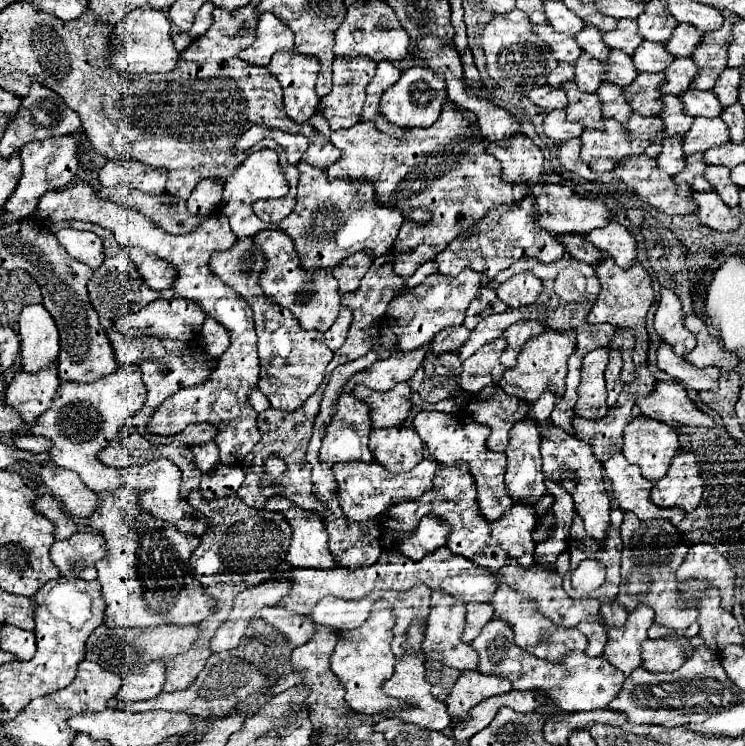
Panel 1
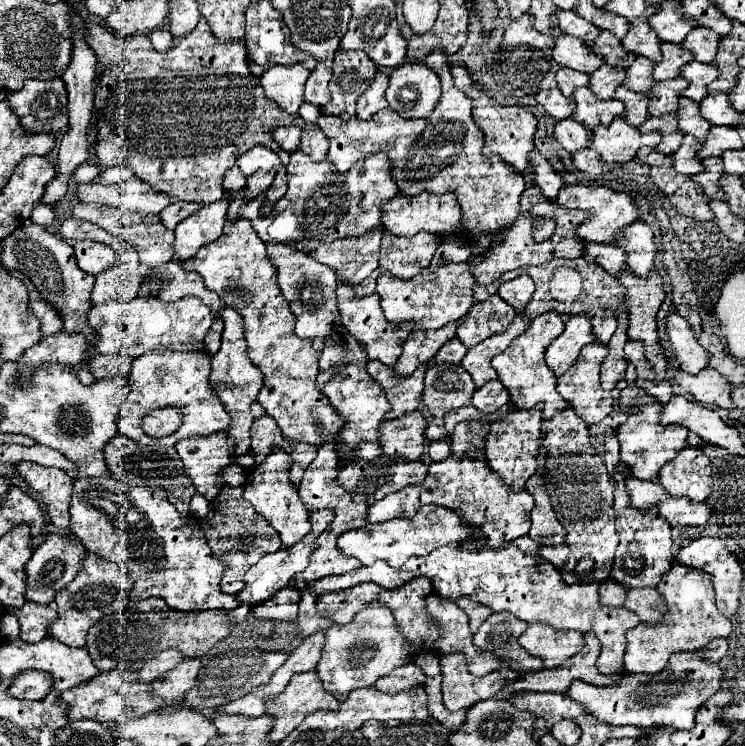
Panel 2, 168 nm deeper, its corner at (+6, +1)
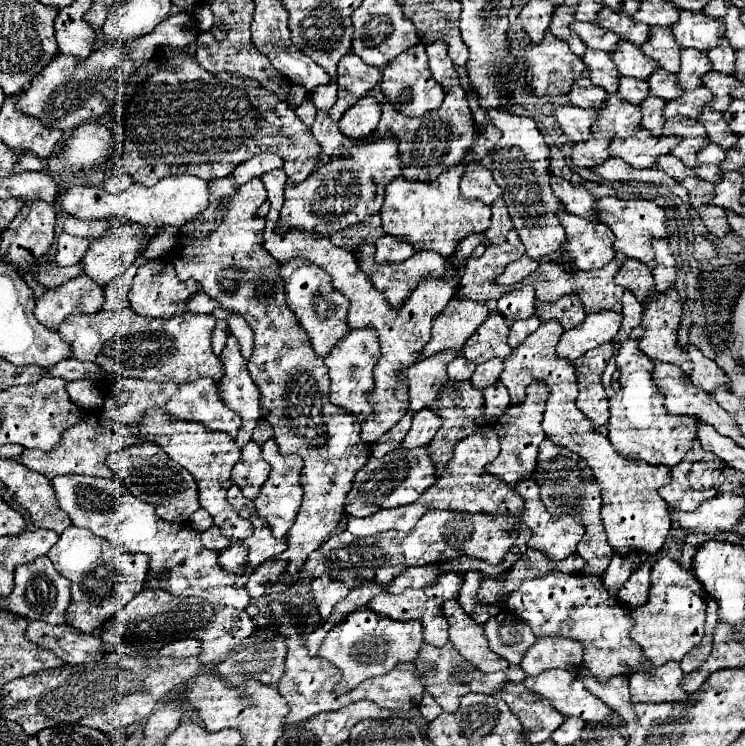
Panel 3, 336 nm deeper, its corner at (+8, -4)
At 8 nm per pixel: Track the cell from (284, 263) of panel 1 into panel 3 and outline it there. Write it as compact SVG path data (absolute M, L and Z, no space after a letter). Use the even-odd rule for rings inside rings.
M291 260L281 266L281 276L285 280L287 306L299 318L301 326L309 332L313 350L325 358L339 338L347 336L351 328L347 326L347 300L331 286L331 276L323 268L307 260Z

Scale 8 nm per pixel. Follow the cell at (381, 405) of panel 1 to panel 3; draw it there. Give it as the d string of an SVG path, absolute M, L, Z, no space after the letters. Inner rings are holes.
M441 352L429 358L415 362L409 370L405 370L405 378L409 380L409 412L415 414L431 404L435 404L439 390L447 384L447 364L455 360L459 352Z

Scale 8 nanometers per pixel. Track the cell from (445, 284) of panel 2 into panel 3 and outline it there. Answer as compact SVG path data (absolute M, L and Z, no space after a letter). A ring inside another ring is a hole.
M363 242L363 244L359 244L357 252L355 252L355 260L359 262L359 266L367 266L365 274L371 278L373 286L385 294L387 302L393 308L399 308L407 300L407 296L415 290L415 286L419 284L419 280L427 278L429 274L431 276L439 276L439 274L443 276L445 274L445 258L439 256L437 252L415 252L413 258L409 258L409 260L403 260L403 262L397 262L397 264L375 266L375 242Z

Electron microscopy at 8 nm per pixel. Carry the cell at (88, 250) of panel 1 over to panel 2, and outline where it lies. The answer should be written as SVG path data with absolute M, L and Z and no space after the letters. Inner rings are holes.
M71 241L77 257L77 265L91 275L97 275L113 265L115 253L111 247L97 241Z

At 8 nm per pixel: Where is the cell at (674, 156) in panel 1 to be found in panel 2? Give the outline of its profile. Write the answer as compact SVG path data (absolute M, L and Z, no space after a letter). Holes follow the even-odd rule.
M683 137L683 143L681 147L671 153L671 159L673 159L673 169L677 173L683 173L683 175L695 175L695 173L701 173L703 167L695 155L695 151L699 149L699 141L695 137Z

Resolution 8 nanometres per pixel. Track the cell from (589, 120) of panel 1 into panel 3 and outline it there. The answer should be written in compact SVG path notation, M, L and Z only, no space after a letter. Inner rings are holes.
M609 96L607 106L597 110L599 116L593 124L593 138L627 138L641 128L641 110L623 98Z

